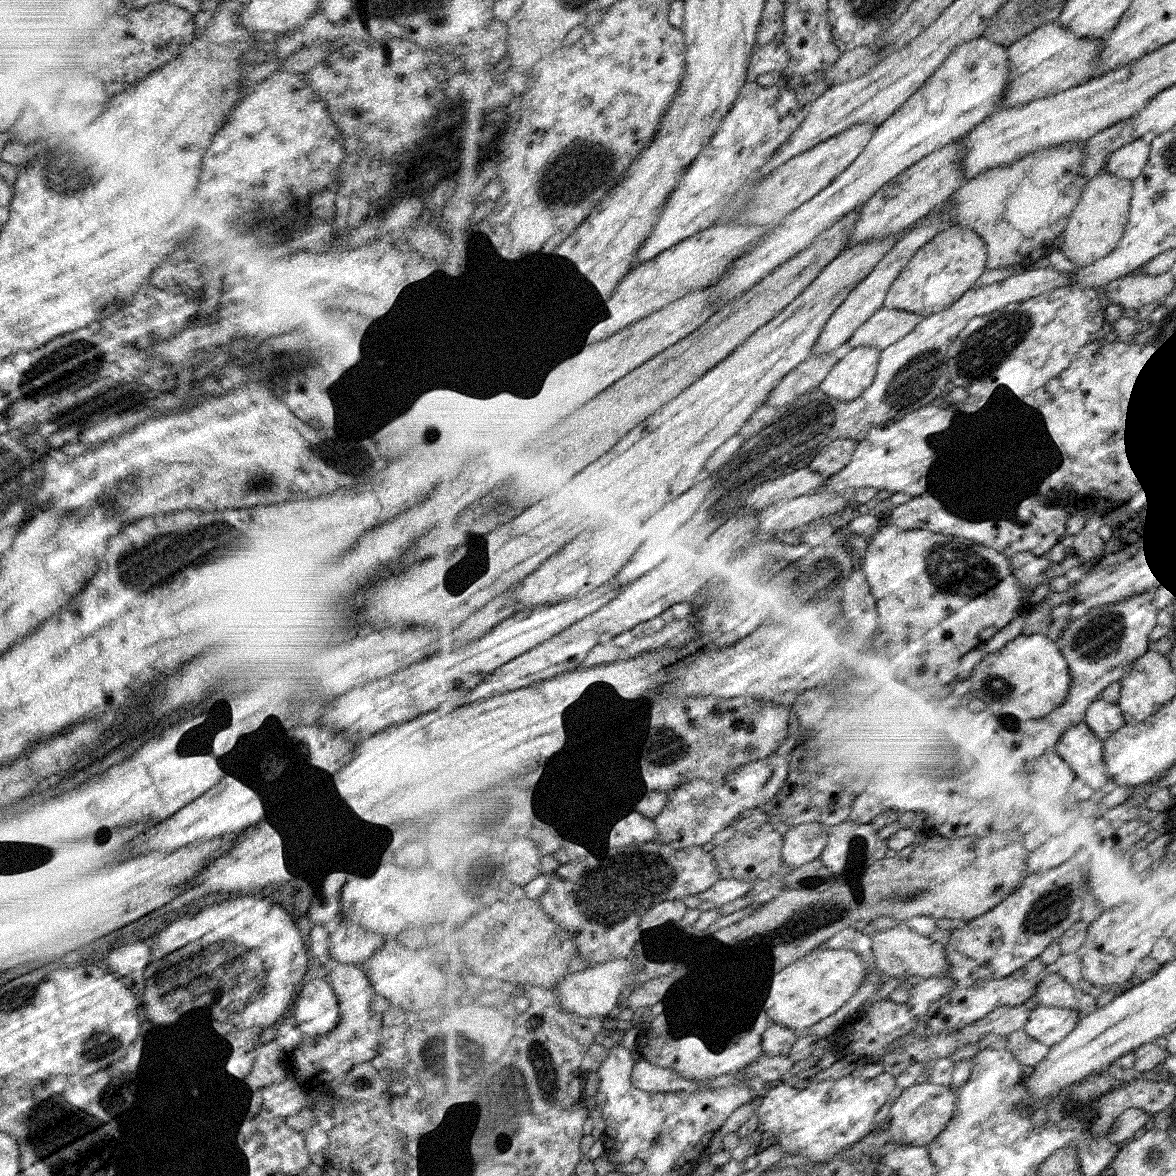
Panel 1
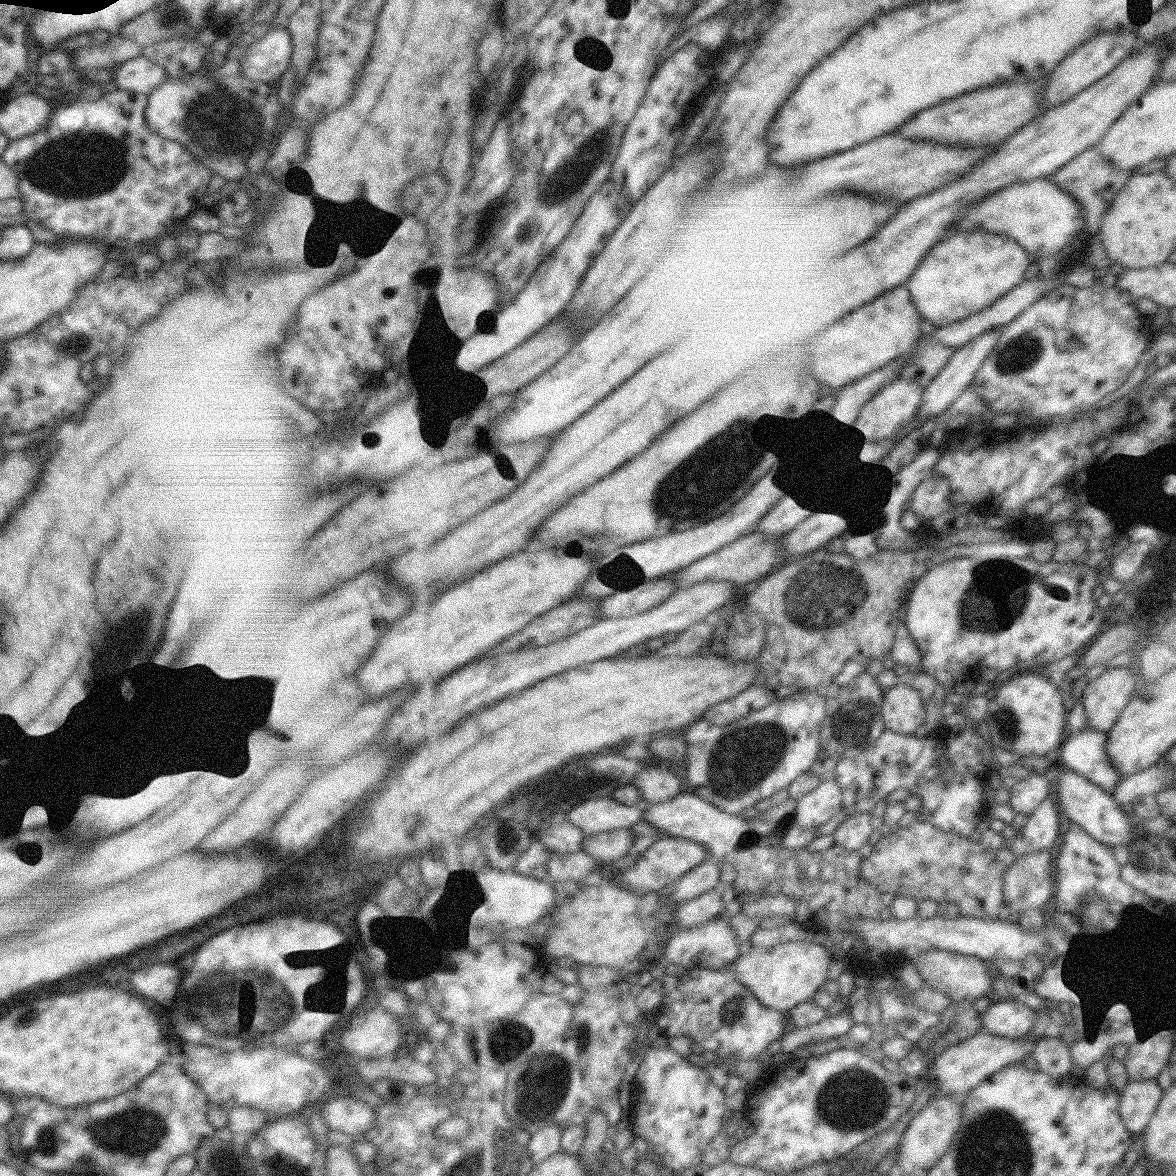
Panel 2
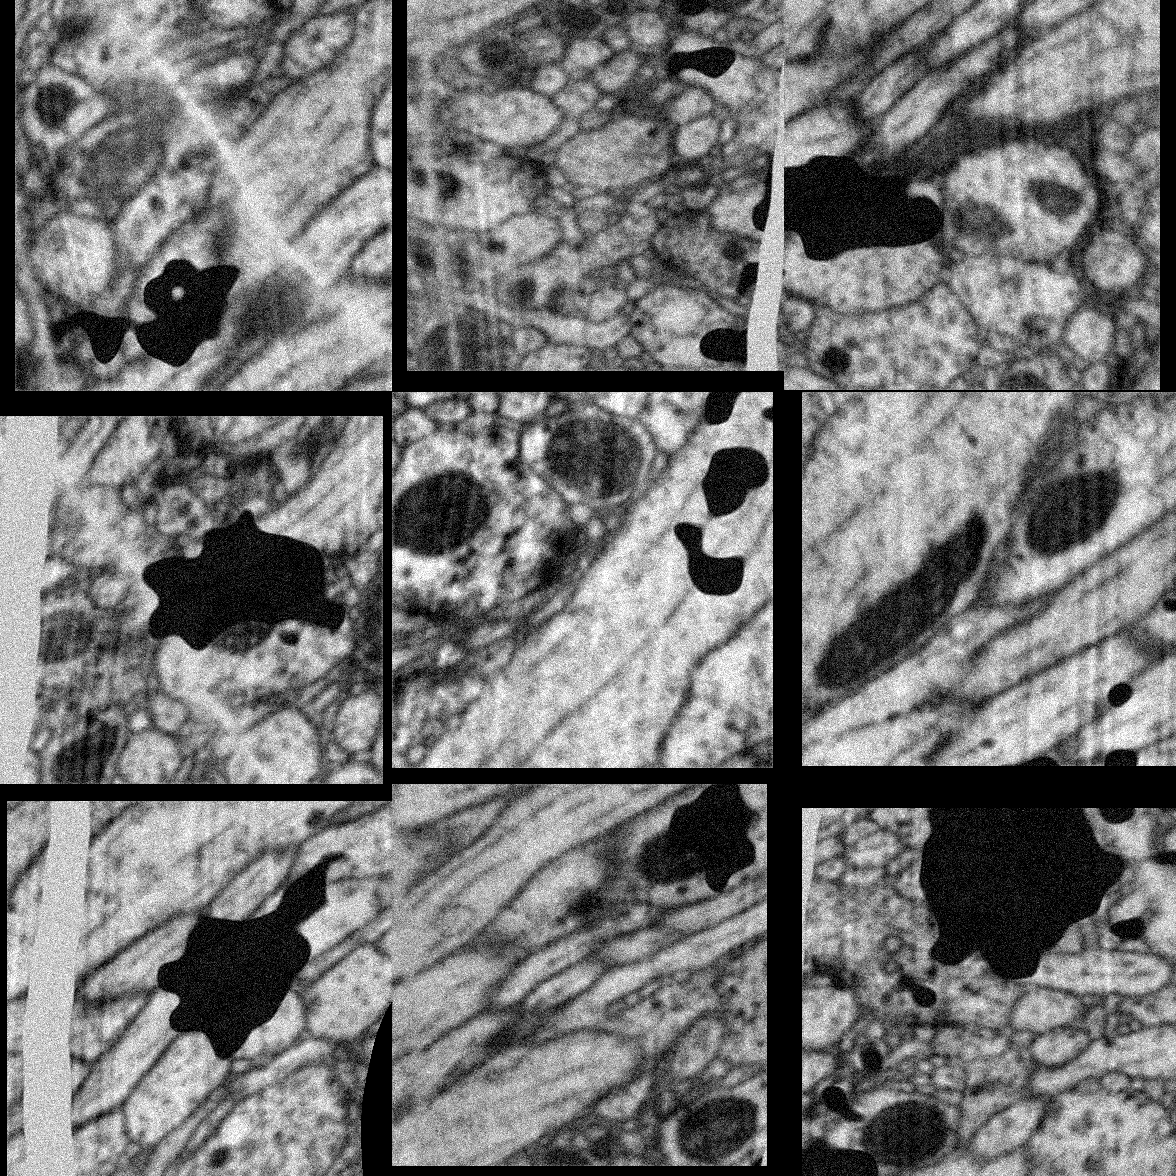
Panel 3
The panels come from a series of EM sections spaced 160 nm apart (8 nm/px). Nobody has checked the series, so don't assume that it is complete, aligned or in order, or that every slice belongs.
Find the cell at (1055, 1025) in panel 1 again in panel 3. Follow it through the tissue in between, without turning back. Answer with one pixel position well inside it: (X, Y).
(1054, 1050)

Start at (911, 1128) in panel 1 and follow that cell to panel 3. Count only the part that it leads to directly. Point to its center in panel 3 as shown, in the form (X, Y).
(1169, 1051)

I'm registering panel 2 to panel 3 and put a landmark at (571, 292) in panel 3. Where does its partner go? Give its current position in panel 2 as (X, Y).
(589, 1084)

